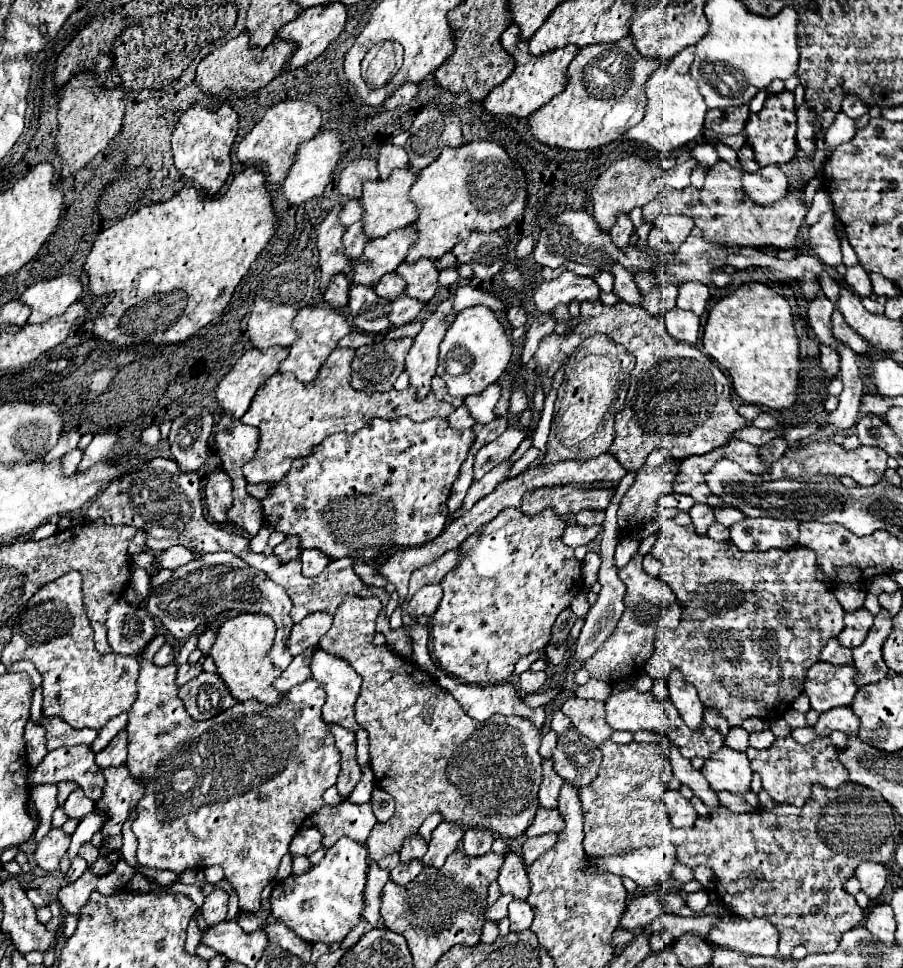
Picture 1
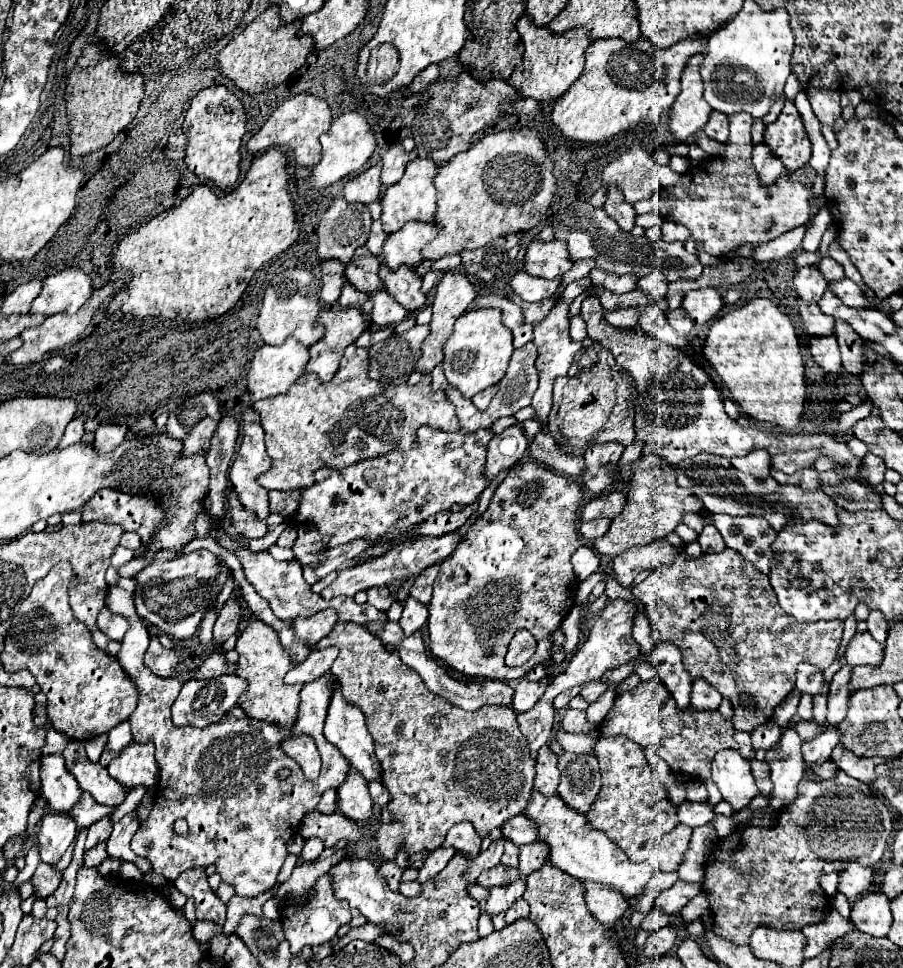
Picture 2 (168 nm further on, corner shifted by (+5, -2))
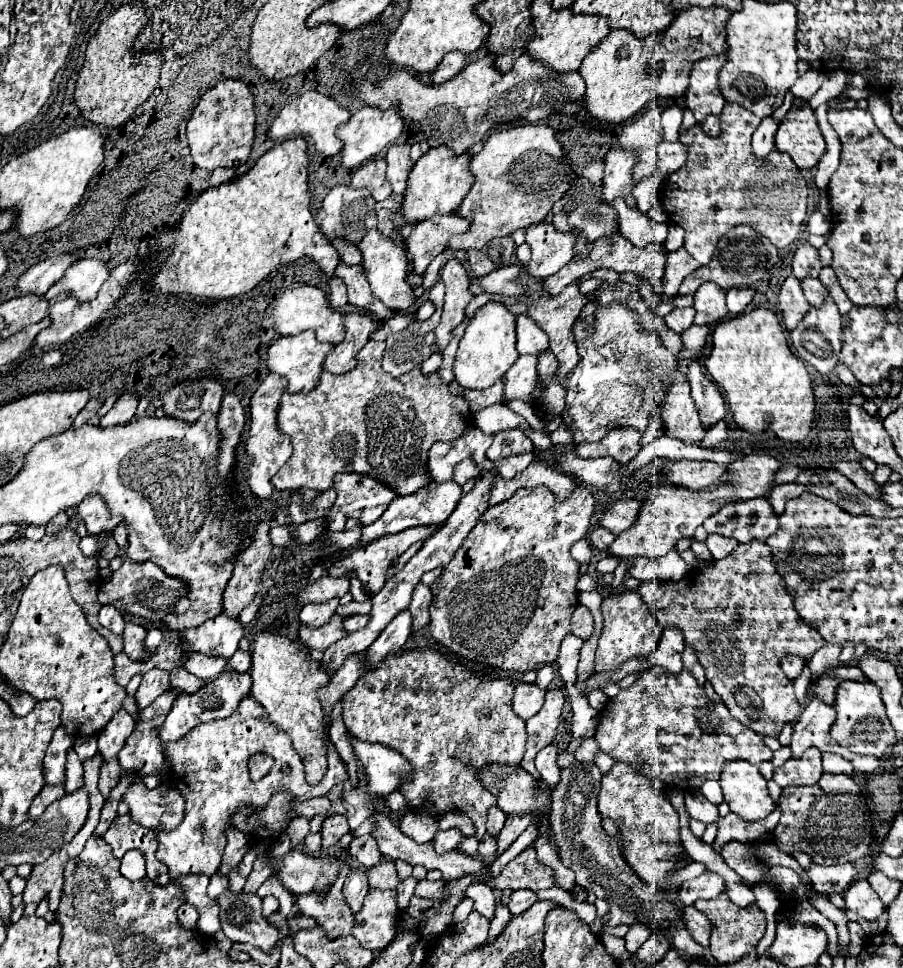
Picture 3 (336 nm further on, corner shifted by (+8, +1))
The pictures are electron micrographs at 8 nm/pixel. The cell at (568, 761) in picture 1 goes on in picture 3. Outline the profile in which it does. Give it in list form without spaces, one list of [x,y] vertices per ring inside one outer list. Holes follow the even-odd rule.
[[[572,763],[562,769],[562,779],[552,791],[552,839],[558,845],[558,855],[566,867],[576,873],[576,883],[610,905],[610,925],[632,925],[634,921],[648,923],[652,931],[664,931],[672,919],[678,917],[680,909],[672,901],[664,899],[660,889],[646,887],[644,881],[628,867],[620,855],[616,839],[610,839],[602,829],[602,819],[596,809],[596,797],[600,793],[602,771],[590,763]]]

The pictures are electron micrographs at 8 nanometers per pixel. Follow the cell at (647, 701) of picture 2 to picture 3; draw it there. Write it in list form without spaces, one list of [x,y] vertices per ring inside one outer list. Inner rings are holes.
[[[658,667],[642,671],[640,679],[636,679],[628,689],[620,689],[616,697],[608,699],[606,707],[600,711],[600,721],[594,739],[598,741],[600,749],[612,759],[648,763],[642,767],[648,777],[656,777],[666,785],[682,791],[698,789],[706,779],[718,779],[722,765],[730,759],[748,759],[750,763],[772,759],[772,751],[764,745],[762,737],[752,729],[744,727],[734,717],[730,717],[728,707],[710,701],[704,689],[692,677],[692,673],[688,673],[686,669],[678,675],[670,675]]]

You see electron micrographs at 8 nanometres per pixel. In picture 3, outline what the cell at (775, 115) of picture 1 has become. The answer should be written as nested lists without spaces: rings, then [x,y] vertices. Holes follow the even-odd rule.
[[[794,99],[792,109],[780,121],[776,133],[776,149],[792,157],[798,169],[812,169],[826,151],[824,137],[816,125],[814,111],[804,99]]]

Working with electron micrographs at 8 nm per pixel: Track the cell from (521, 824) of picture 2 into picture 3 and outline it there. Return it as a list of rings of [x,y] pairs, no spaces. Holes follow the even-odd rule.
[[[490,807],[488,809],[488,823],[486,823],[486,829],[488,829],[488,835],[496,837],[500,833],[500,829],[504,827],[506,823],[506,813],[502,809],[496,809],[496,807]]]

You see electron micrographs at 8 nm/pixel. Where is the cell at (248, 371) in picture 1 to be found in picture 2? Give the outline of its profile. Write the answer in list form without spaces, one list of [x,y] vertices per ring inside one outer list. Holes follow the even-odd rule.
[[[293,336],[285,340],[281,346],[261,346],[255,352],[255,358],[251,360],[251,370],[247,374],[249,382],[249,392],[251,392],[251,402],[263,400],[263,398],[273,398],[279,394],[287,394],[289,388],[295,384],[297,378],[305,374],[305,366],[309,362],[309,348],[303,346],[299,340]]]

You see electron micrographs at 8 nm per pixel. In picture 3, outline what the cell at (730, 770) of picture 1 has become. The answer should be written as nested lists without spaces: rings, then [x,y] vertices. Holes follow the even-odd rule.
[[[728,761],[720,775],[720,787],[730,811],[746,821],[764,819],[774,809],[766,779],[750,761]]]

